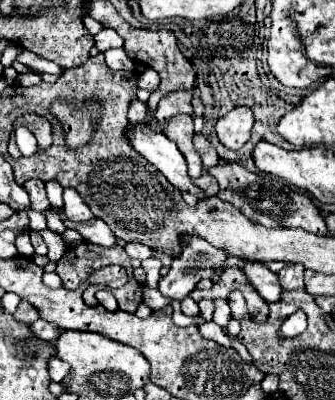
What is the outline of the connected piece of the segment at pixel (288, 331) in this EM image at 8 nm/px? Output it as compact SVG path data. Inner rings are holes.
M295 311L293 315L289 315L281 327L279 327L279 337L295 337L301 335L307 327L307 317L303 311Z

